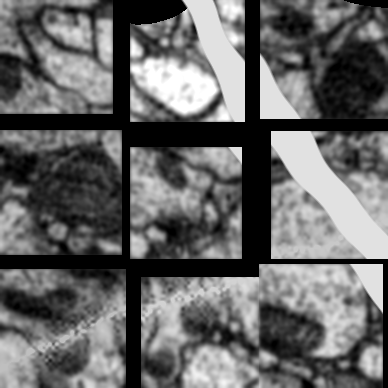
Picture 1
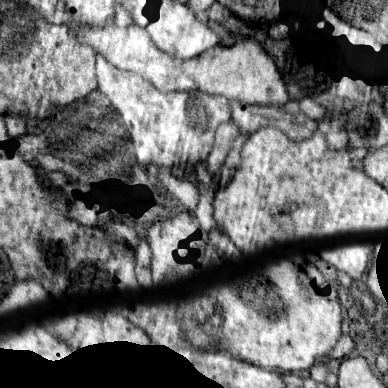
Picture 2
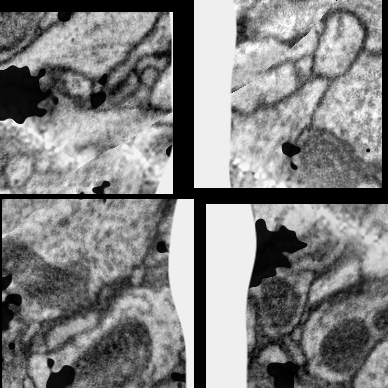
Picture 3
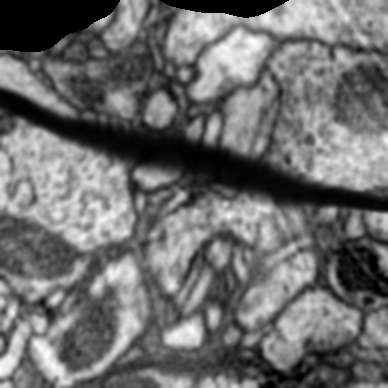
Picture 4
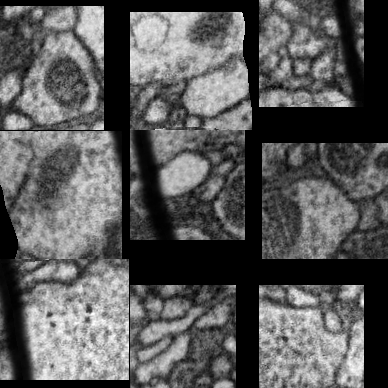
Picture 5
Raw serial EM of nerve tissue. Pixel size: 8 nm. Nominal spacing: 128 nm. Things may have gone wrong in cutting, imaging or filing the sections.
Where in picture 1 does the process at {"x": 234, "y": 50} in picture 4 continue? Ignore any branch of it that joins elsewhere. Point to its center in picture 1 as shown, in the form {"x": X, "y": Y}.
{"x": 171, "y": 82}

